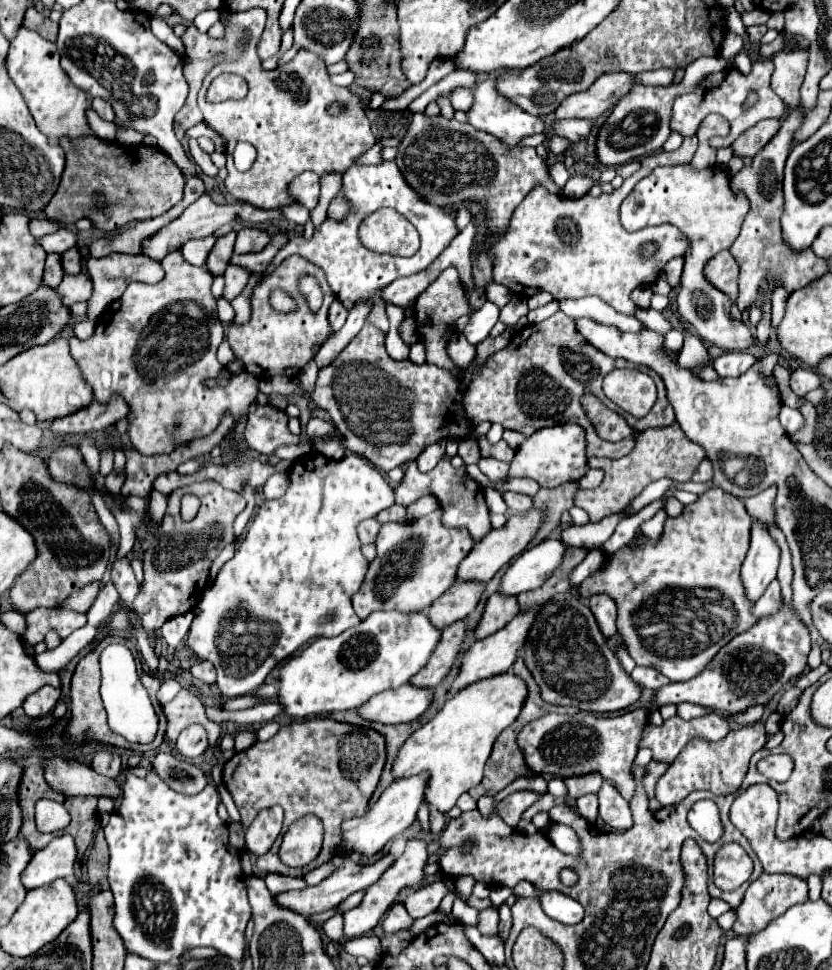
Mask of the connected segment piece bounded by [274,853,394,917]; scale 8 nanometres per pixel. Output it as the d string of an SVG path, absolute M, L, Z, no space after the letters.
M386 853L382 855L376 863L368 863L368 865L362 865L358 861L352 861L352 859L344 859L342 863L338 863L338 869L328 877L324 879L320 885L316 887L306 887L302 891L286 891L286 893L278 893L274 895L274 901L280 905L280 907L286 907L294 913L300 913L300 915L314 915L314 913L324 913L328 909L334 909L338 903L342 903L350 893L356 893L356 891L364 891L368 889L370 885L374 885L382 873L394 863L394 855L392 853Z

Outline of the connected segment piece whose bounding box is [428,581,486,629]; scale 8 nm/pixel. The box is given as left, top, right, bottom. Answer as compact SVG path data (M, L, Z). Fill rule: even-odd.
M482 581L454 583L442 597L438 597L438 601L434 601L434 605L430 605L430 609L428 609L430 621L438 629L442 629L454 621L464 619L480 603L484 587L486 587L486 583L482 583Z

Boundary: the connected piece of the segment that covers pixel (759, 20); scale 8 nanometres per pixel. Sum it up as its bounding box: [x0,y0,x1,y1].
[742,9,768,27]

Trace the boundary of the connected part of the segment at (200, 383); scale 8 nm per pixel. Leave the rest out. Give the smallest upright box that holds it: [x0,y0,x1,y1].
[70,249,258,455]

